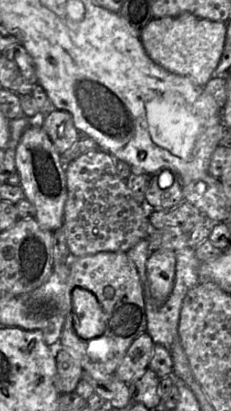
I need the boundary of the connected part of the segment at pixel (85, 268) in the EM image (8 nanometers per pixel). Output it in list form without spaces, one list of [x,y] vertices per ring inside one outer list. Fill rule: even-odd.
[[[99,252],[76,257],[69,261],[70,274],[65,291],[65,322],[61,334],[61,348],[65,348],[95,379],[114,375],[132,342],[147,330],[143,285],[137,269],[125,252]],[[81,287],[92,292],[103,311],[104,332],[94,338],[87,338],[72,309],[72,290]]]

